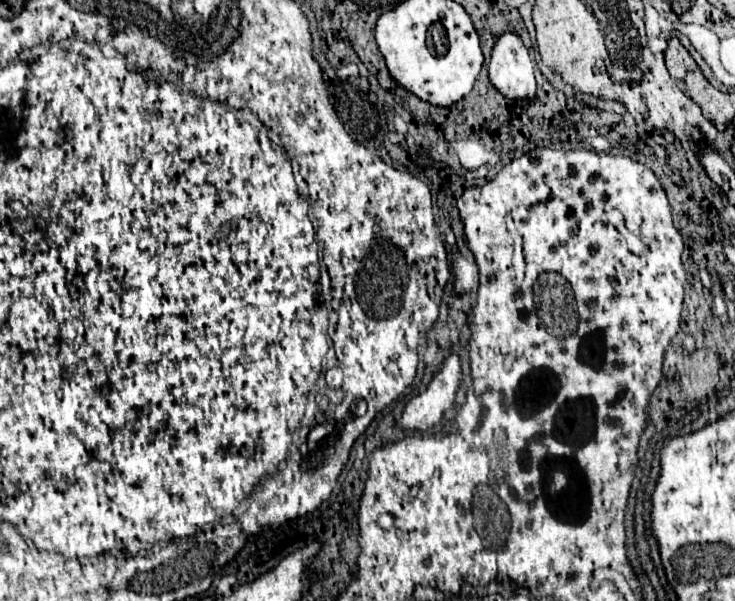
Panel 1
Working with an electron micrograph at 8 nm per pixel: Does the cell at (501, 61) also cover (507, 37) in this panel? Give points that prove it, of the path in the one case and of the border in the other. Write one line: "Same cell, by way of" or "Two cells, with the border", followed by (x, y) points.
Same cell, by way of (503, 49)

